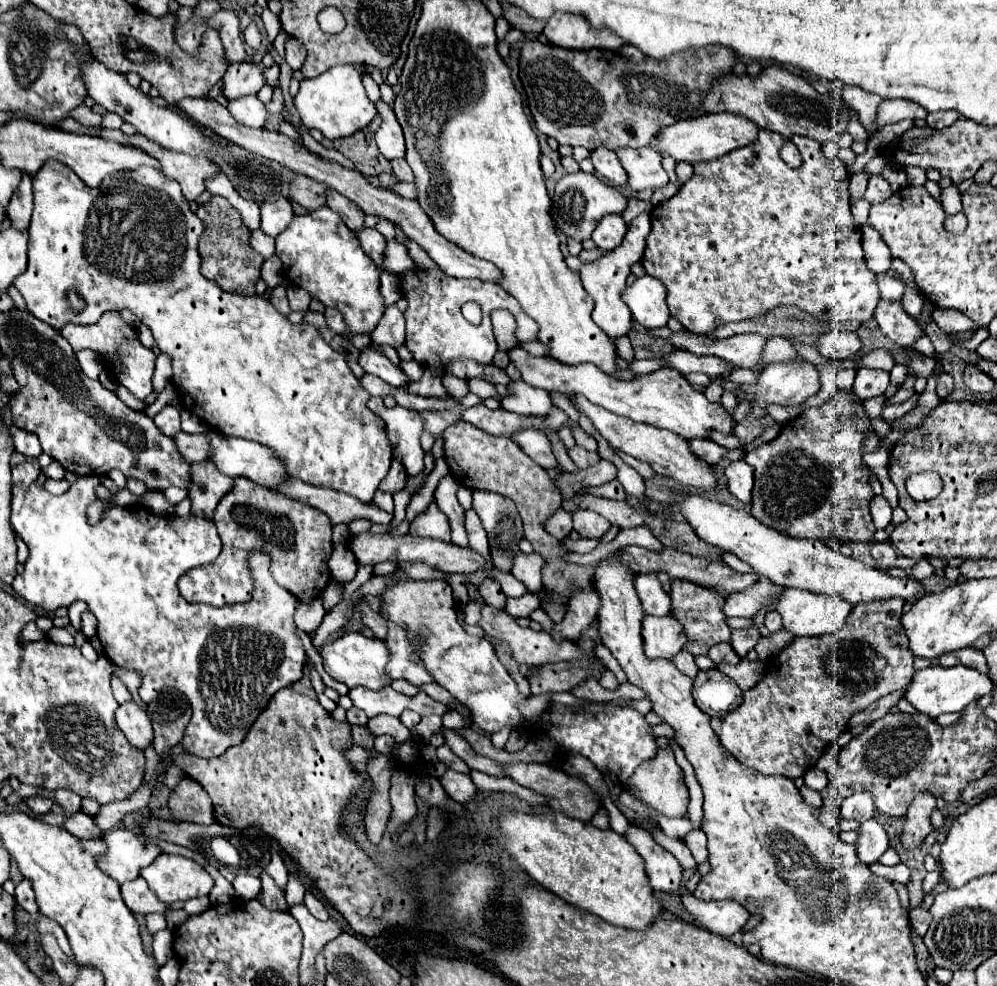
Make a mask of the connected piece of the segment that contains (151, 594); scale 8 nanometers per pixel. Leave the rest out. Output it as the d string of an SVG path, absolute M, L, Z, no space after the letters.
M78 477L70 489L64 493L64 495L52 495L48 493L44 487L38 487L36 483L32 483L32 487L28 491L22 491L20 487L14 487L12 489L12 517L10 517L10 523L12 523L12 529L16 531L16 535L20 535L24 539L24 543L28 545L28 559L24 563L24 571L14 579L12 583L12 589L22 595L28 603L32 605L38 605L46 611L56 611L58 607L70 607L76 599L82 599L86 601L88 605L88 611L98 619L98 639L104 647L104 655L118 667L124 667L124 669L132 669L132 671L138 671L140 673L140 679L142 679L142 685L138 689L142 701L150 703L158 697L158 693L164 689L164 687L172 687L172 689L178 689L182 691L190 705L192 705L192 719L186 727L186 733L182 737L182 747L184 751L196 755L196 757L204 757L204 759L212 759L212 757L218 757L222 755L228 747L234 747L234 745L240 745L246 737L246 733L250 731L252 723L258 719L258 715L266 709L268 701L272 699L272 695L282 689L282 687L290 687L292 683L300 681L302 677L302 669L304 669L304 659L306 659L306 653L304 653L304 647L300 643L300 639L296 637L296 625L294 625L294 611L296 611L296 597L292 597L292 593L288 593L284 587L276 585L272 573L270 573L270 557L268 553L263 550L252 550L249 555L249 568L252 573L252 579L254 579L254 591L252 591L252 599L250 601L244 601L244 603L234 603L234 605L222 605L222 607L214 607L214 605L204 605L204 603L188 603L184 597L178 597L176 593L176 581L190 569L190 567L198 567L198 565L206 565L206 563L212 563L220 551L222 551L222 541L216 533L216 525L212 521L206 521L202 517L196 517L196 515L188 515L188 517L162 517L162 515L154 515L154 513L148 513L148 509L144 509L142 505L132 505L132 507L112 507L106 511L104 519L98 523L98 525L88 525L86 523L86 507L94 501L94 487L98 485L98 477Z

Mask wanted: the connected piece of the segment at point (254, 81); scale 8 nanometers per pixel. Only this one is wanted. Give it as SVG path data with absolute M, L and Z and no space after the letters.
M244 61L240 65L230 65L222 77L224 87L222 87L222 95L226 99L238 99L238 97L246 97L246 95L256 95L262 85L262 69L250 61Z

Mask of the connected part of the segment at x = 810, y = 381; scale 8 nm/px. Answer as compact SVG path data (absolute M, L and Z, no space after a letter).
M770 363L768 369L762 369L758 381L754 385L740 385L740 391L734 393L738 403L746 403L746 395L754 397L748 399L750 411L746 413L746 419L760 419L764 417L768 411L768 405L784 405L784 407L794 407L800 405L802 401L806 401L808 397L816 395L820 391L821 385L818 381L818 371L812 363Z

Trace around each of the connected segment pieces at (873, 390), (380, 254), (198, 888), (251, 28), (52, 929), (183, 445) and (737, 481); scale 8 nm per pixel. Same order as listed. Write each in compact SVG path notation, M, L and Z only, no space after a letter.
M858 369L858 375L856 375L852 389L860 399L872 399L872 397L884 395L888 385L890 385L890 373L888 371Z
M364 229L364 231L358 235L358 241L360 241L360 245L362 245L362 251L378 265L378 269L382 269L386 239L384 239L376 229Z
M168 853L156 857L154 863L140 871L140 875L166 905L208 895L214 887L214 879L194 859Z
M255 22L250 23L249 26L243 32L243 34L245 36L244 37L245 42L251 48L258 49L260 47L262 35Z
M48 917L38 919L38 931L40 931L40 933L52 933L54 937L58 937L58 945L60 945L62 951L68 955L68 959L74 961L74 957L72 957L72 949L70 949L70 945L68 945L68 937L66 937L64 929L62 929L56 921L52 921L52 919L48 919Z
M176 433L174 435L176 445L180 449L180 453L184 455L184 459L188 463L196 463L196 461L206 461L208 459L208 437L200 437L200 435L190 435L190 433Z
M734 461L726 467L724 471L726 479L728 479L728 491L740 499L742 503L750 503L750 493L752 493L752 485L754 485L754 469L744 461Z

